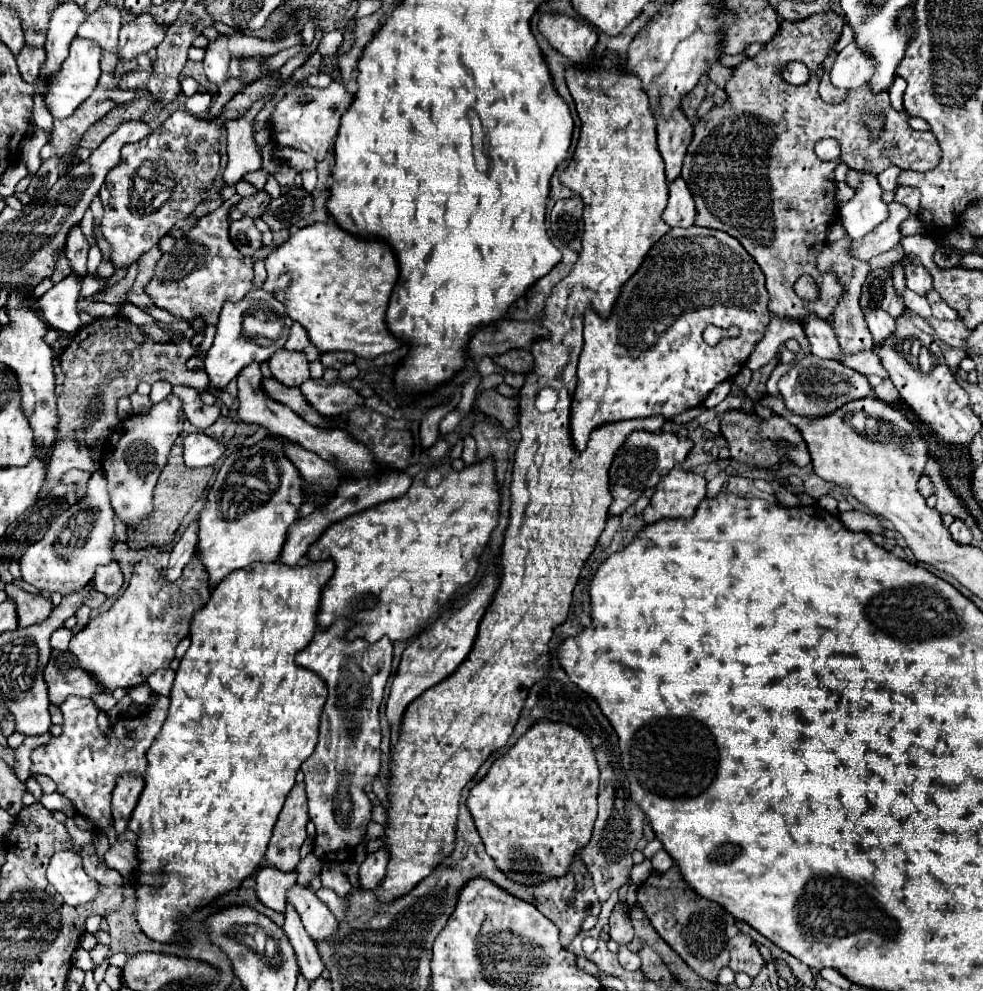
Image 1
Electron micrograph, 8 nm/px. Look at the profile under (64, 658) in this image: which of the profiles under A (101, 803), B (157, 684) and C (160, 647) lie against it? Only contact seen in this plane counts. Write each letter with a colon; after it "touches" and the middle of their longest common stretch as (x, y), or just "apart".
A: touches (76, 696)
B: apart
C: touches (84, 671)

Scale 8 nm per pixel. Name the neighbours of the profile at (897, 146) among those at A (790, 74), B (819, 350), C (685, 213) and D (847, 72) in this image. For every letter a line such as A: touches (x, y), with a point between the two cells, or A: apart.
A: touches (793, 84)
B: touches (814, 314)
C: touches (691, 195)
D: touches (856, 88)

